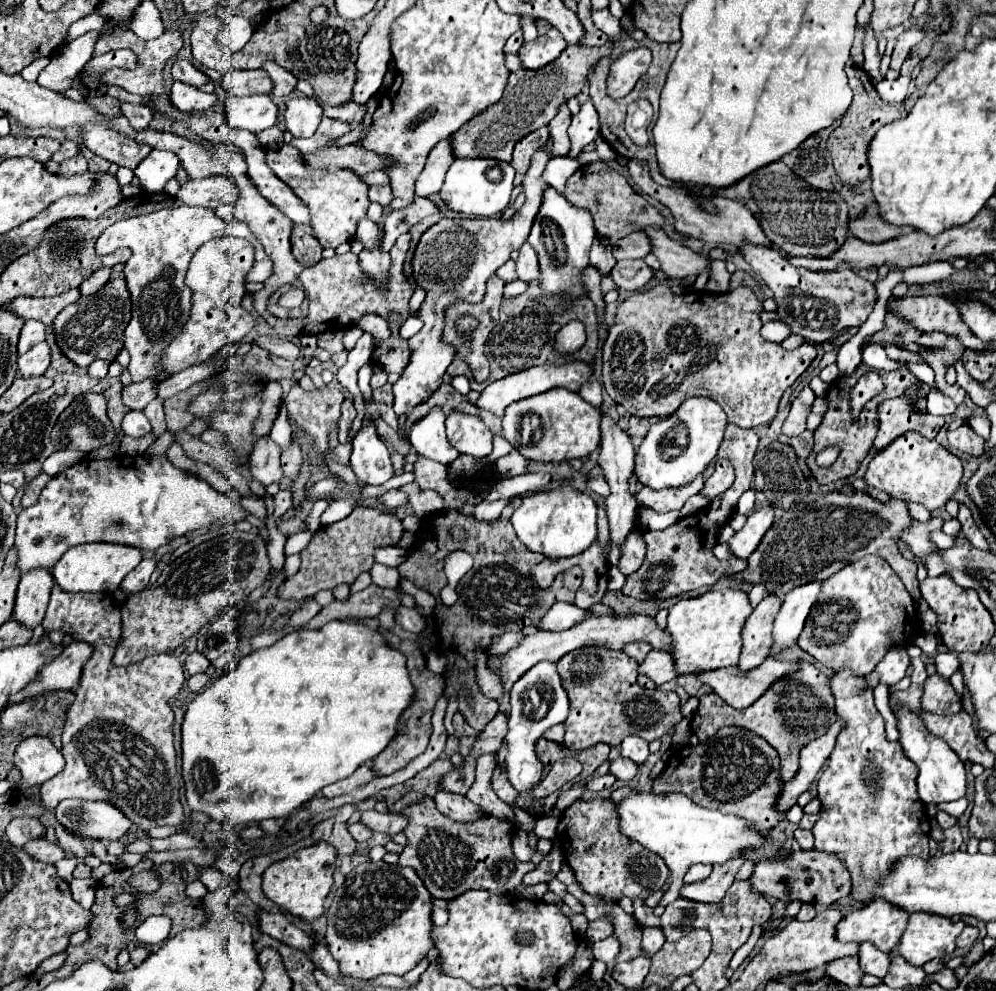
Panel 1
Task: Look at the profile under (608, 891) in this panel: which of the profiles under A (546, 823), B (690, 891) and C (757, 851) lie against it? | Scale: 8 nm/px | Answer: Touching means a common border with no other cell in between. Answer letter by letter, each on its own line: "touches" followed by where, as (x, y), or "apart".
A: touches (556, 828)
B: apart
C: touches (639, 842)

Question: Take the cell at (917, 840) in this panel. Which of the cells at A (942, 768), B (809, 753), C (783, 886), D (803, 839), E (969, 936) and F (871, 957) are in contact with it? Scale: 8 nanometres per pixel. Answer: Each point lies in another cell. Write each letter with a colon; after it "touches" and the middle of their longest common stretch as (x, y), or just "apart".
A: touches (916, 771)
B: touches (838, 734)
C: touches (839, 860)
D: touches (813, 838)
E: apart
F: apart

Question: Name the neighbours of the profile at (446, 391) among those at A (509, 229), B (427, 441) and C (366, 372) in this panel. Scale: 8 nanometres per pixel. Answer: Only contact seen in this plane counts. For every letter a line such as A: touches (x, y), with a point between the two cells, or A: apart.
A: touches (435, 391)
B: touches (440, 409)
C: apart

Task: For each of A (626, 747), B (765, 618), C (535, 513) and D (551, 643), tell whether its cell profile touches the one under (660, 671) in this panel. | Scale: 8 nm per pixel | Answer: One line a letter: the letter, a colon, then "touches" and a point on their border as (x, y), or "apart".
A: apart
B: apart
C: apart
D: touches (659, 649)

